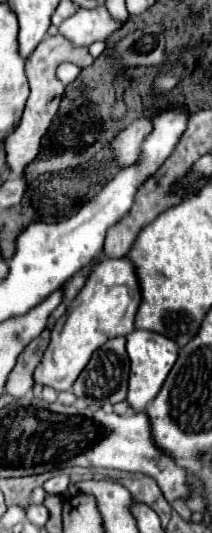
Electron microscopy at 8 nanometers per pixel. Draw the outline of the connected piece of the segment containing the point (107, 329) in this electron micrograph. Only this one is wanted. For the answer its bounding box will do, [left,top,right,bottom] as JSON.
[34,258,142,392]

